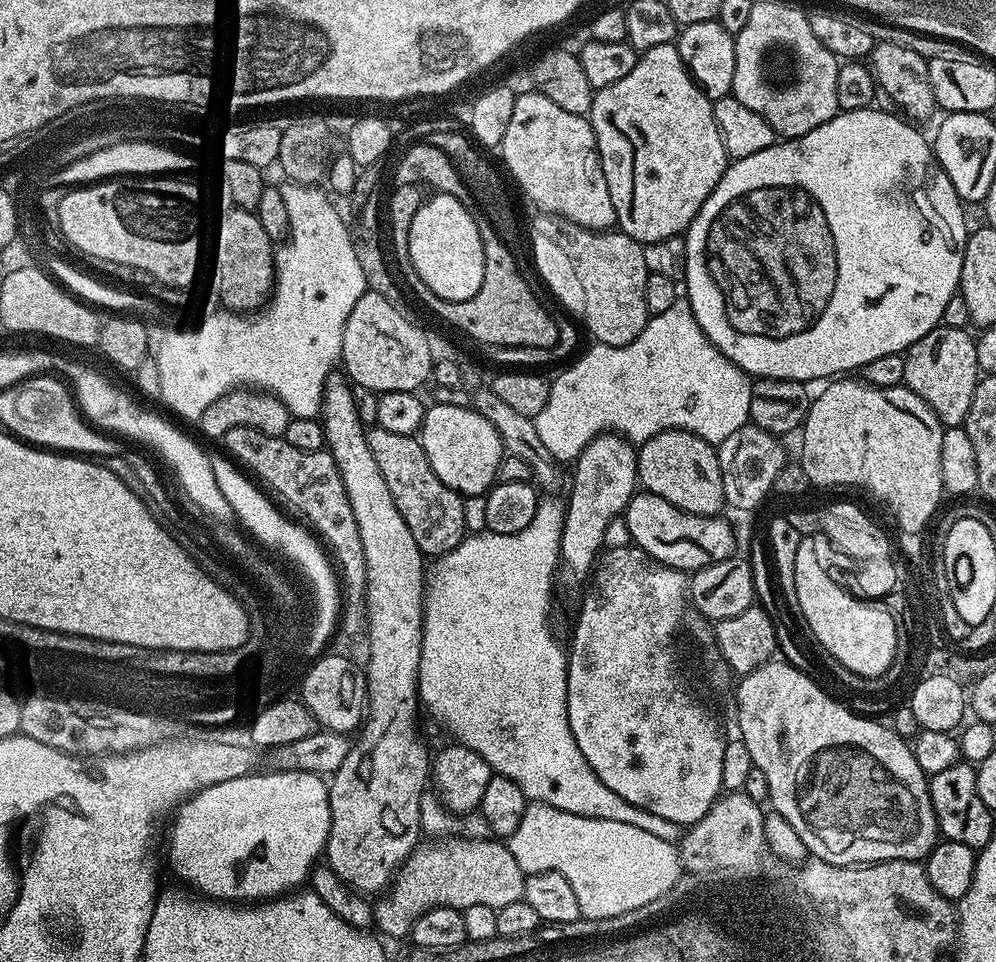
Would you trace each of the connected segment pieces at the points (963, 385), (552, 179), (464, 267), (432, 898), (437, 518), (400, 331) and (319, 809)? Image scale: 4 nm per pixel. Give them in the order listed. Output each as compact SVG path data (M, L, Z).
M937 326L903 353L904 387L909 388L934 414L941 424L949 428L961 427L970 410L970 398L974 398L974 386L980 381L978 350L971 331L963 328Z
M521 91L517 95L510 126L506 128L504 143L498 149L499 155L504 155L503 167L506 172L508 167L507 175L520 183L521 190L540 207L541 213L561 216L583 228L593 228L595 232L611 229L616 224L616 211L614 202L610 202L610 190L606 186L606 174L596 150L596 135L591 123L578 114L570 114L570 110L562 110L562 106L550 102L546 94L531 91Z
M432 194L432 197L428 196L414 214L409 236L411 267L416 268L417 274L421 276L421 282L442 299L469 300L474 298L474 294L478 294L484 281L484 252L480 237L480 224L468 213L468 208L464 203L465 201L458 196Z
M440 838L435 842L421 843L416 851L408 857L406 863L396 873L392 887L383 893L374 904L374 924L388 936L407 937L411 933L414 922L426 914L426 910L435 908L458 908L466 906L490 906L497 909L510 906L512 902L524 899L524 881L526 873L518 866L518 858L508 849L507 843L496 838L488 840L452 840Z
M379 426L373 429L370 439L376 461L390 486L390 494L406 526L410 526L414 534L414 542L418 542L420 551L428 558L442 558L447 552L453 552L466 535L464 527L468 524L468 516L464 513L465 497L455 488L446 486L446 482L442 482L442 478L434 474L424 448L416 436L390 434L390 430Z
M369 290L358 300L344 331L342 368L352 375L351 383L357 389L365 388L373 394L394 390L416 392L433 379L432 344L390 297L383 291Z
M261 771L242 778L230 778L226 782L218 782L209 788L203 788L195 796L189 796L175 809L176 821L172 824L172 833L168 836L168 864L172 872L189 889L195 890L201 897L217 902L267 902L281 896L287 896L293 890L309 883L312 869L317 867L316 860L325 855L330 834L330 802L328 801L328 784L323 775L297 771Z

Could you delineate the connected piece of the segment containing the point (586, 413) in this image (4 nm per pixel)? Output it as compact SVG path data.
M678 298L670 310L649 316L648 324L642 334L634 338L634 342L621 348L598 343L593 343L591 347L585 356L577 355L556 381L551 381L548 402L534 418L542 446L546 446L558 462L574 462L584 447L604 432L614 432L632 445L639 446L666 430L686 430L718 446L730 438L734 430L749 423L753 381L748 373L734 366L730 358L718 351L710 338L706 338L687 299Z

